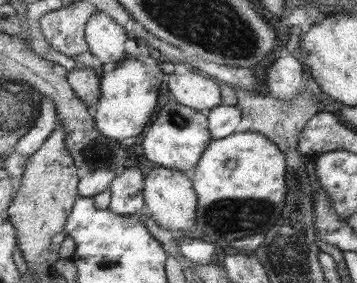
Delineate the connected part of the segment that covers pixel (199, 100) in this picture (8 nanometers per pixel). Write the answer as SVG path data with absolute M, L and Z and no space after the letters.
M189 69L181 75L173 72L168 76L168 89L172 100L197 111L208 112L222 104L220 82L197 70Z

